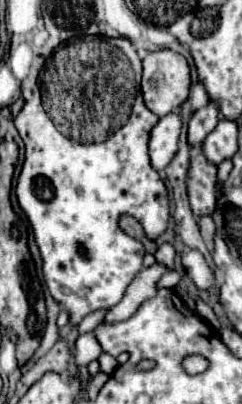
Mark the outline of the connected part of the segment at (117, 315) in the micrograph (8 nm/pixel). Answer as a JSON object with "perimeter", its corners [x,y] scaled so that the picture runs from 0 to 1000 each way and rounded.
{"perimeter":[[[653,646],[620,661],[595,661],[529,705],[504,745],[438,775],[430,800],[496,800],[537,790],[603,740],[636,740],[653,725],[653,696],[678,676],[694,676],[694,661]]]}

